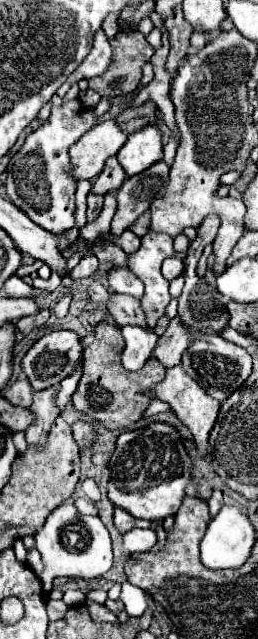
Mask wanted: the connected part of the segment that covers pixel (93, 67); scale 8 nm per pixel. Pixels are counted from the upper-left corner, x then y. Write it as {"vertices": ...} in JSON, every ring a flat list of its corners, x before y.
{"vertices":[[100,29,94,35,94,45,92,51,88,53,88,57,84,59,84,63,62,83,62,87,56,91,58,97,64,97,68,93,68,89,72,87,72,83,78,83,80,79,90,79,90,77,98,77,100,73,104,73,110,65,110,55,112,55,112,47,108,43,108,37,104,35,104,31]]}

